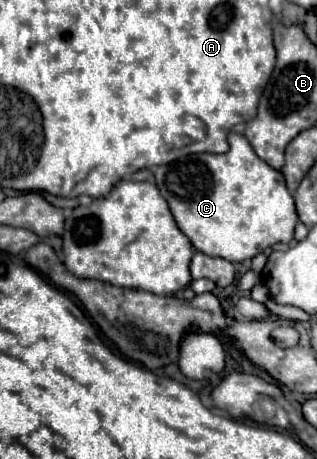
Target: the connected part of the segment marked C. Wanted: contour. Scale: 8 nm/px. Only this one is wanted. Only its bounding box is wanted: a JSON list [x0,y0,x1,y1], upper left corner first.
[155,134,297,262]

